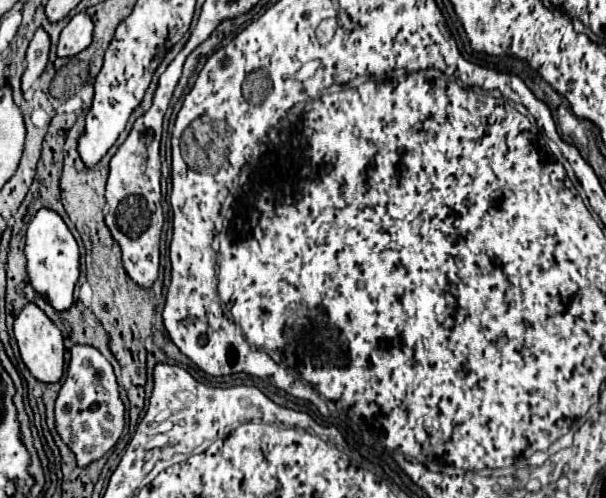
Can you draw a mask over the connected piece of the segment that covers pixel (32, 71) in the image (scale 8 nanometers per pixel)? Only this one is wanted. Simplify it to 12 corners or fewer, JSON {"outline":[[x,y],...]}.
{"outline":[[38,28],[26,54],[22,90],[44,72],[50,36]]}

